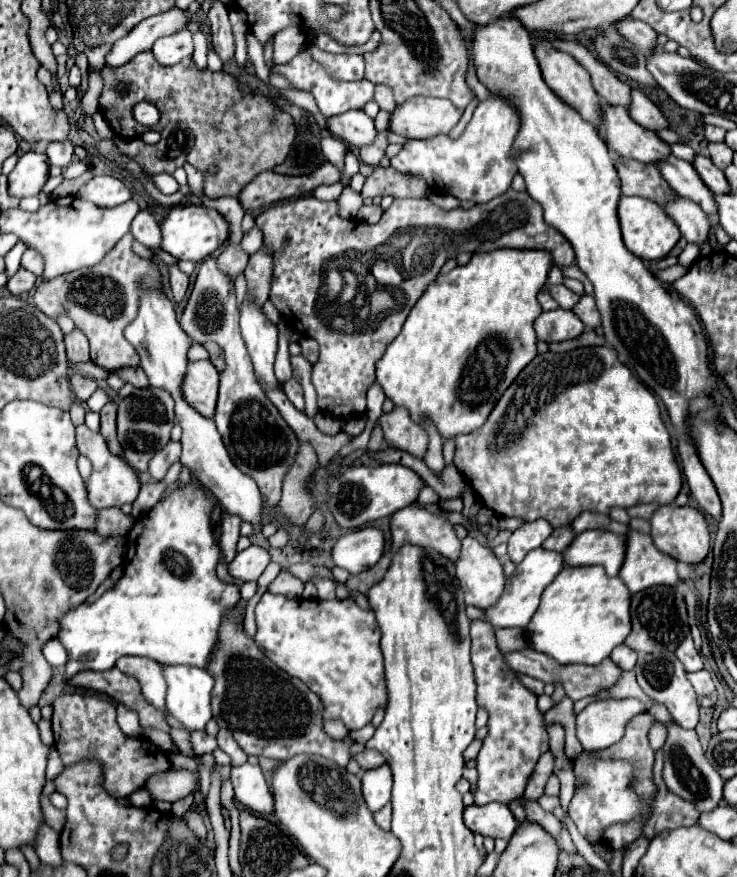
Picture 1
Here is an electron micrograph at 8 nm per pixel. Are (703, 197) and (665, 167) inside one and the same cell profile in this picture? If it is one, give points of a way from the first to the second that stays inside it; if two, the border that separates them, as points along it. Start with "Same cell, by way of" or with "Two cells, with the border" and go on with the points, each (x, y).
Same cell, by way of (690, 188)

